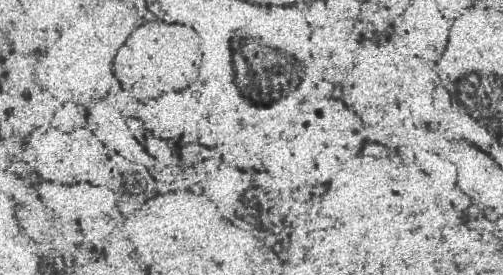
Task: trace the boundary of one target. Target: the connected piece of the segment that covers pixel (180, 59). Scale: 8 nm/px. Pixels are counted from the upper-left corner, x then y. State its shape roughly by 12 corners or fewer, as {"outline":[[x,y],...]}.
{"outline":[[186,26],[134,28],[116,78],[138,100],[190,88],[202,46]]}

